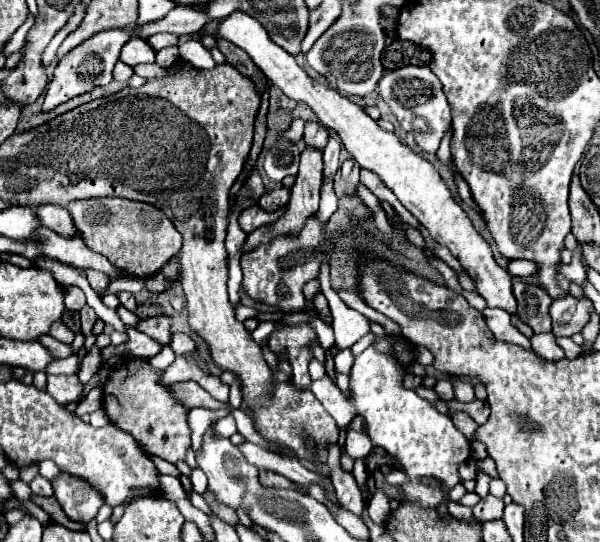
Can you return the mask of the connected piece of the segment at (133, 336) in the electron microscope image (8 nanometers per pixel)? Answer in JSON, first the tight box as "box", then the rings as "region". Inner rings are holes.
{"box":[100,327,162,368],"region":[[[126,327],[129,341],[126,344],[119,345],[118,348],[113,345],[103,348],[100,368],[107,364],[107,361],[114,355],[127,355],[129,353],[139,358],[145,358],[156,355],[162,349],[162,346],[149,336],[140,333],[132,327]]]}

